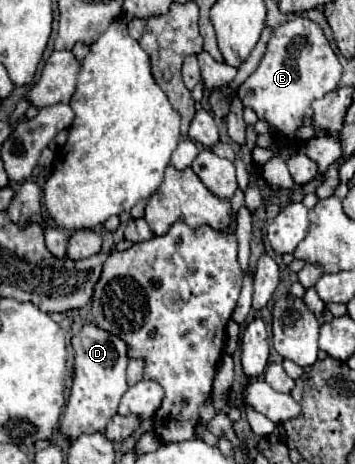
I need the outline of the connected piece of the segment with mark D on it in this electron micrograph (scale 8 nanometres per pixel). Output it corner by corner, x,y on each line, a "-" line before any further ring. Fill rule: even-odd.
93,324
83,326
81,332
73,336
71,346
75,352
75,378
59,430
75,440
87,432
105,432
107,420
117,412
119,400
127,390
125,368
129,358
127,344
119,336
113,336

